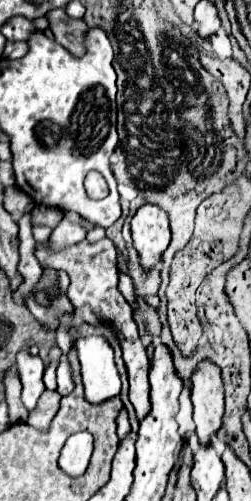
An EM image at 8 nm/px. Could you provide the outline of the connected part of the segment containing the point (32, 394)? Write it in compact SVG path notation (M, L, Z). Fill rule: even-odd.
M24 350L16 358L16 368L18 368L18 376L24 386L22 388L22 402L24 402L26 409L32 412L36 408L40 394L44 392L44 382L42 382L44 362L38 356L30 356L28 350Z

